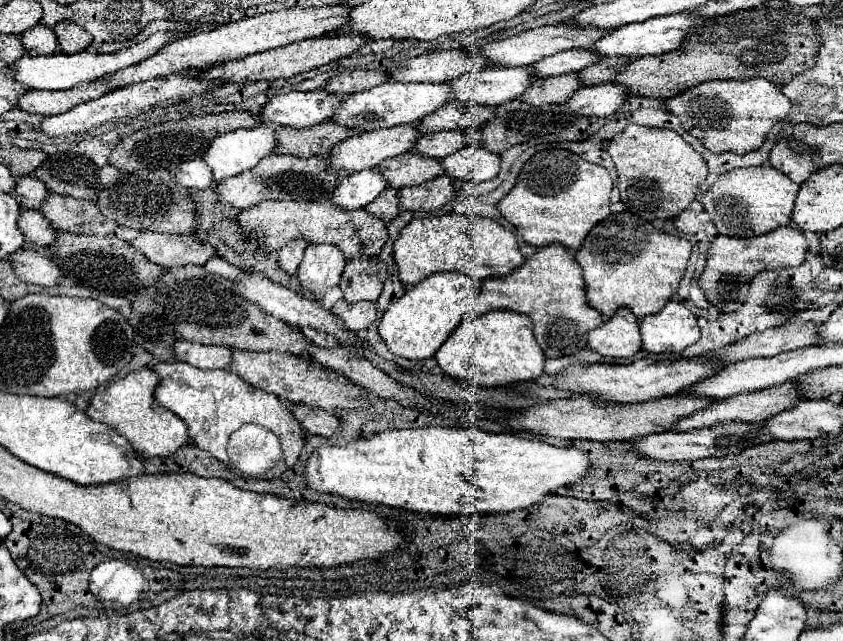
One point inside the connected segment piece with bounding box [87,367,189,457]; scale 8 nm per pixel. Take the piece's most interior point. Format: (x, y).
(127, 405)

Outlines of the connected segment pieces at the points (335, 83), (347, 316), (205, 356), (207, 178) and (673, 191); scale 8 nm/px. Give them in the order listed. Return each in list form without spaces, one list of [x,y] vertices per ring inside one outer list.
[[[355,69],[355,71],[345,71],[345,73],[333,77],[323,89],[329,93],[349,95],[349,93],[357,93],[357,91],[369,91],[371,87],[381,85],[385,81],[389,81],[389,73],[385,73],[385,71]]]
[[[345,299],[337,301],[331,309],[333,315],[341,317],[343,323],[351,329],[351,331],[361,331],[367,329],[375,319],[377,319],[377,307],[371,301],[363,301],[363,303],[349,303]]]
[[[175,341],[173,351],[179,361],[185,361],[193,367],[201,369],[227,369],[233,359],[231,347],[219,347],[219,345],[201,345],[191,341]]]
[[[191,159],[191,161],[185,161],[179,171],[177,171],[177,181],[181,187],[185,189],[209,189],[209,185],[213,183],[213,175],[211,175],[211,169],[205,165],[203,159]]]
[[[629,125],[609,141],[611,155],[619,173],[619,193],[627,207],[637,207],[647,221],[673,219],[693,203],[699,185],[707,177],[705,159],[675,131]]]

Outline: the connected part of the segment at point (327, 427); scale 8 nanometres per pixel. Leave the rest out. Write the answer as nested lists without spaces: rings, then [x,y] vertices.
[[[291,405],[291,411],[299,419],[301,427],[311,435],[335,437],[341,433],[341,423],[333,413],[309,405]]]

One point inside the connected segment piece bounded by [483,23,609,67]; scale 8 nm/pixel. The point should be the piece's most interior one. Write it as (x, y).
(531, 46)

